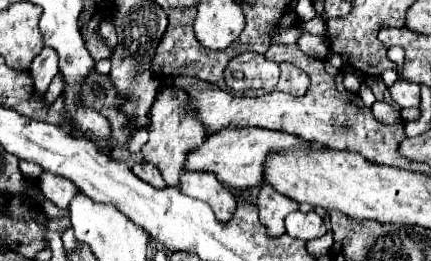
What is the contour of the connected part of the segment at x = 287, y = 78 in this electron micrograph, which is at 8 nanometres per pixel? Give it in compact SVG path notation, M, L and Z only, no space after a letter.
M280 63L280 77L276 90L293 96L303 96L310 86L310 79L299 67L291 63Z

